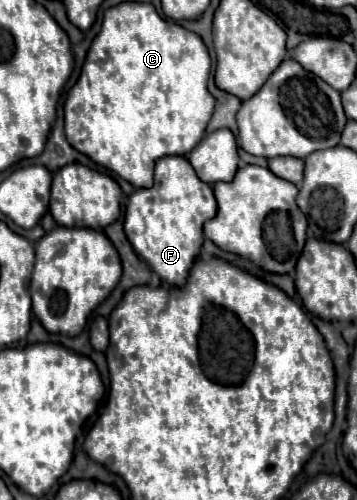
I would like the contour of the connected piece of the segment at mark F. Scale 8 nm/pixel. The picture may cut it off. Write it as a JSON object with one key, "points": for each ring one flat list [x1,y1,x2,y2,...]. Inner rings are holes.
{"points":[[164,156,156,162,154,170,154,186,152,188,138,188,130,194,124,210,124,232,130,244,134,246,136,254,170,286,182,286,186,282,186,274,200,254,204,234,202,234,202,224,216,214,216,198,214,190,210,184,202,182,190,162,184,156]]}

